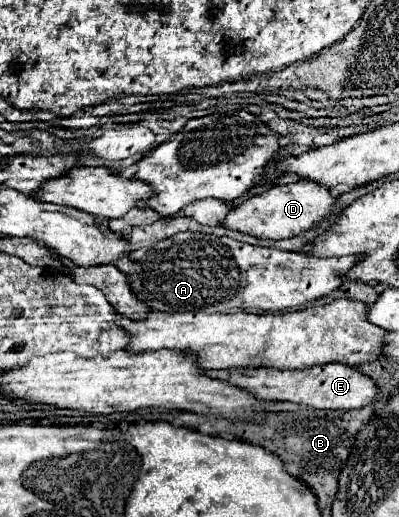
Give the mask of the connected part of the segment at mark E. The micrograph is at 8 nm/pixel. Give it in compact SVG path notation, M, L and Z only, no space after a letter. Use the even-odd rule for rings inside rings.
M330 362L322 366L312 366L304 370L270 370L270 368L228 368L228 370L210 370L212 378L226 380L234 386L246 388L256 398L262 400L288 400L296 404L308 404L326 410L350 410L350 408L364 408L368 406L380 386L374 378L362 374L354 366L344 366L340 362Z

